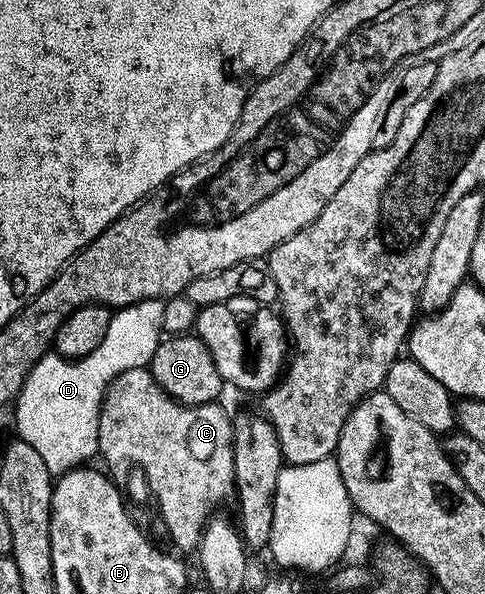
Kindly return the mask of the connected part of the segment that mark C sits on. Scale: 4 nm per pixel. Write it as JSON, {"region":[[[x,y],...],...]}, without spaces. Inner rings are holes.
{"region":[[[138,367],[137,369],[125,369],[125,373],[121,373],[107,386],[107,392],[103,398],[101,405],[101,413],[99,414],[99,424],[97,425],[97,441],[99,442],[99,455],[101,459],[107,462],[106,470],[112,476],[120,477],[126,471],[131,471],[135,466],[143,467],[143,475],[148,479],[147,487],[155,494],[155,503],[159,506],[159,515],[163,518],[163,523],[167,526],[167,535],[180,547],[178,550],[194,552],[199,546],[199,536],[202,535],[207,520],[216,514],[215,507],[219,507],[228,498],[229,500],[235,494],[235,474],[233,473],[233,419],[223,407],[219,407],[218,402],[206,403],[205,405],[185,405],[178,403],[176,399],[172,399],[169,393],[165,393],[157,385],[155,378],[151,376],[147,367]]]}

